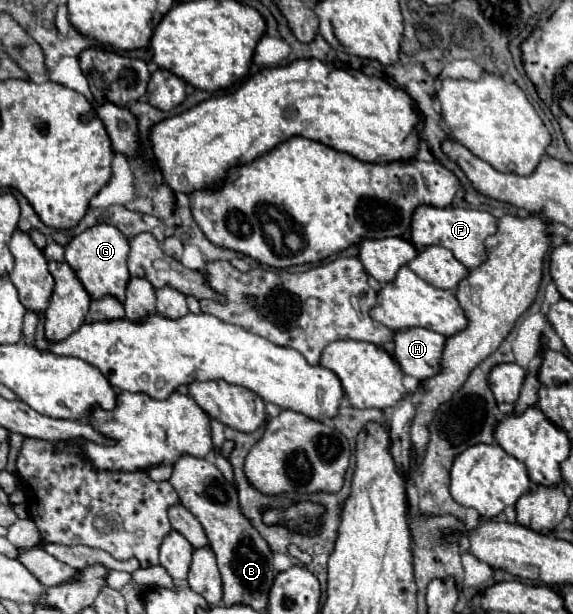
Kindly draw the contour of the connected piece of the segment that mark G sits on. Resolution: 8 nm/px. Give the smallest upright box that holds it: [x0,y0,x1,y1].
[66,224,130,300]

